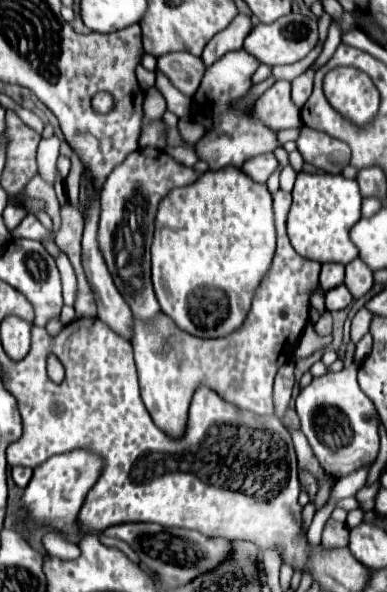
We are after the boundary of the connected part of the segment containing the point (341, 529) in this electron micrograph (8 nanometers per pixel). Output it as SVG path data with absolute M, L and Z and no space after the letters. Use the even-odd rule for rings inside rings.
M328 519L324 533L322 533L322 547L340 549L340 547L348 547L348 541L350 541L350 529L336 523L334 519Z

